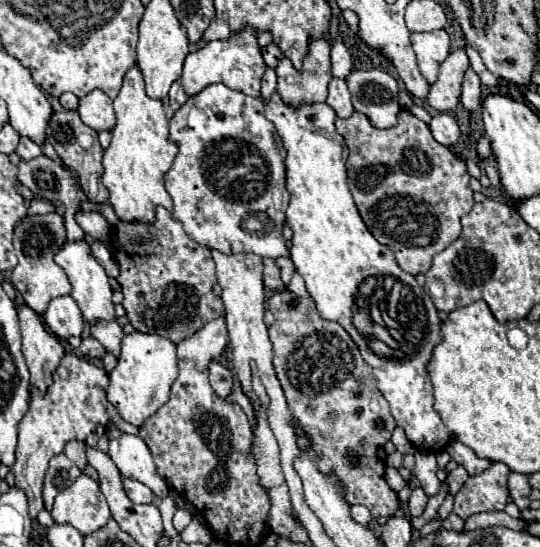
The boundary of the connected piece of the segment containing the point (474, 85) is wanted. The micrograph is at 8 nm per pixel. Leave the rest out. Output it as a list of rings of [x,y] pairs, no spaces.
[[[468,68],[466,70],[466,78],[464,78],[464,84],[462,84],[462,96],[460,96],[460,104],[464,106],[464,110],[468,112],[476,112],[480,108],[480,102],[482,102],[482,90],[480,90],[480,78],[478,74]]]

